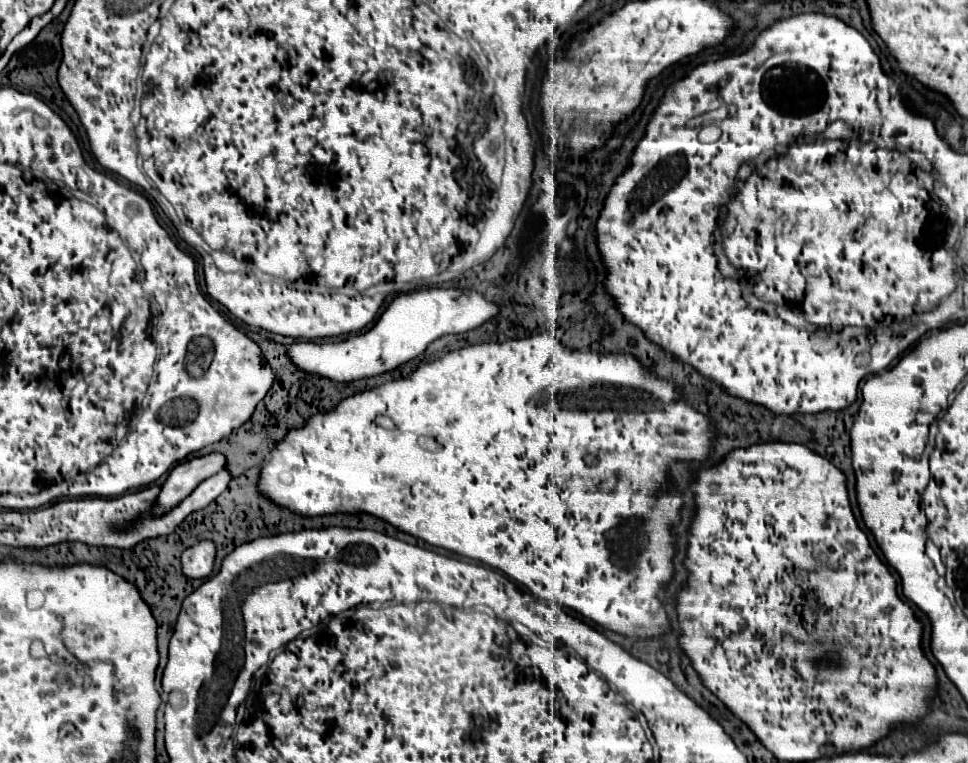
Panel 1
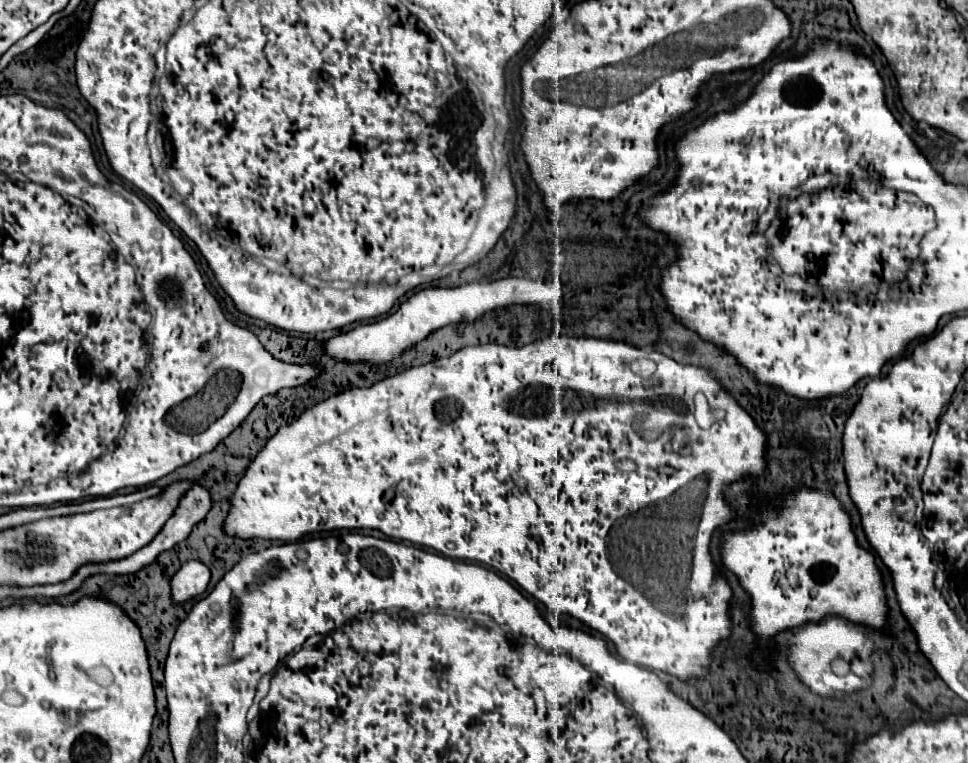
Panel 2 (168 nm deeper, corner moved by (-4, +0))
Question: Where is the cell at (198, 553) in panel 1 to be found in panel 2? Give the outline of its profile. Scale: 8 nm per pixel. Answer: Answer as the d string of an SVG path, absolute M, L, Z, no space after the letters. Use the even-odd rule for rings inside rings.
M197 560L185 562L175 576L171 578L171 600L173 604L181 606L189 600L193 600L195 596L203 594L207 590L209 584L209 568Z

